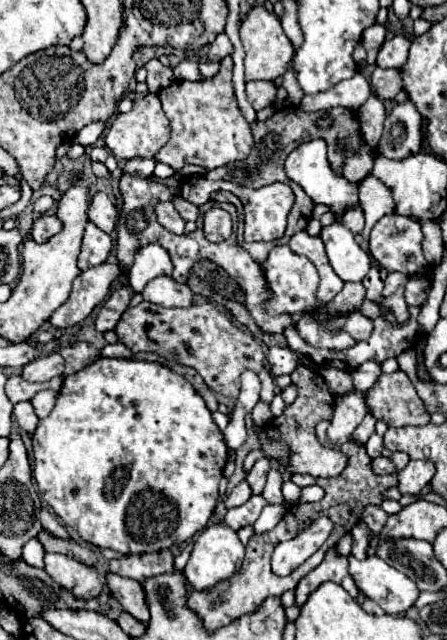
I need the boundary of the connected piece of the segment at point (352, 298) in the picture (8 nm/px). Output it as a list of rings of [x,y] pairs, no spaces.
[[[346,282],[344,284],[344,290],[332,300],[326,304],[324,312],[336,312],[336,314],[346,314],[346,312],[352,312],[352,310],[358,310],[362,300],[364,300],[364,286],[360,282],[352,284],[352,282]]]

